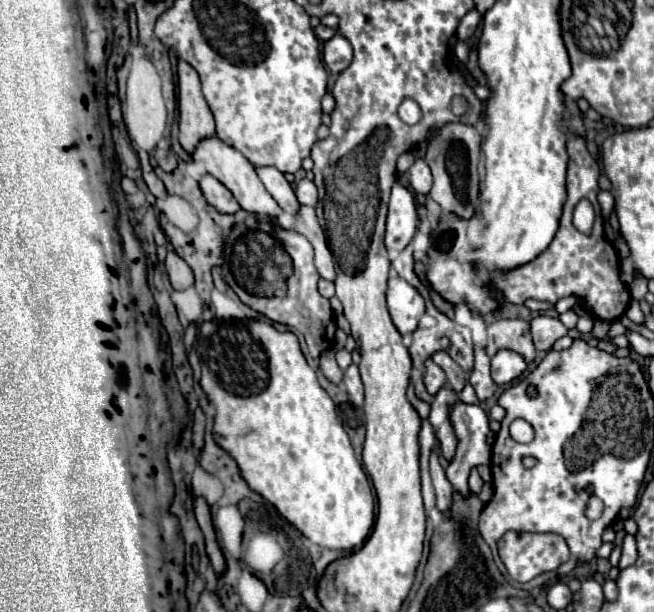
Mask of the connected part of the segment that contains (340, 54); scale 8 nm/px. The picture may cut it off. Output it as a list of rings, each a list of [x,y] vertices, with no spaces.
[[[334,35],[332,39],[328,39],[324,43],[324,49],[322,49],[322,59],[328,67],[330,73],[340,73],[344,71],[350,61],[352,61],[352,45],[348,43],[348,39],[344,39],[342,35]]]

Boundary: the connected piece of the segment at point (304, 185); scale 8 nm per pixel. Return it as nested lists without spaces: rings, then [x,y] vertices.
[[[302,179],[296,183],[296,197],[302,205],[310,205],[314,207],[316,201],[318,201],[318,191],[316,191],[316,185],[308,179]]]

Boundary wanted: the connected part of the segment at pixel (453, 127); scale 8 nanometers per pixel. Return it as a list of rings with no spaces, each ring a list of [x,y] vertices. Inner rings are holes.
[[[450,123],[428,143],[426,163],[434,175],[434,187],[430,197],[442,207],[444,213],[452,213],[460,219],[472,219],[480,205],[480,163],[482,163],[482,137],[472,125]]]

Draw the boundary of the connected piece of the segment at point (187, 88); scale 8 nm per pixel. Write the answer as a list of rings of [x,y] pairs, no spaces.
[[[184,59],[178,61],[178,111],[180,111],[180,145],[192,153],[200,139],[214,135],[214,119],[202,95],[196,69]]]

